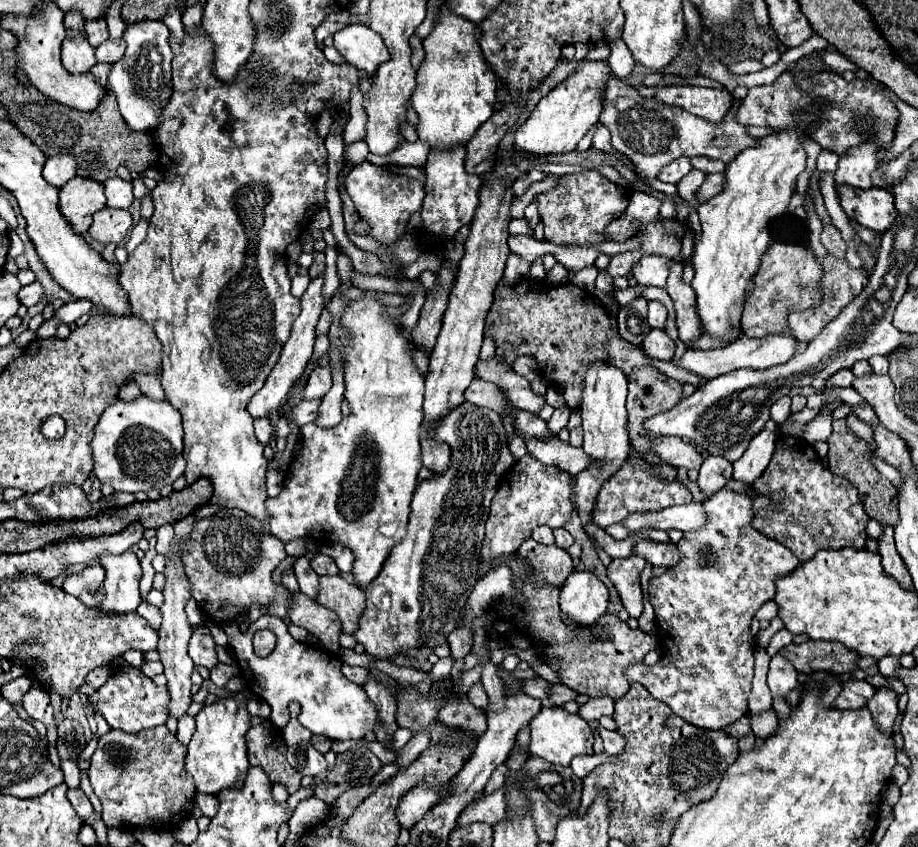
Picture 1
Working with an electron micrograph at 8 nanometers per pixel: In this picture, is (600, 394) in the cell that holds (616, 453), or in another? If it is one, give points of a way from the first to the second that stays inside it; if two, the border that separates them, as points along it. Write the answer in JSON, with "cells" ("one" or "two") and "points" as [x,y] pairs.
{"cells":"one","points":[[606,418]]}

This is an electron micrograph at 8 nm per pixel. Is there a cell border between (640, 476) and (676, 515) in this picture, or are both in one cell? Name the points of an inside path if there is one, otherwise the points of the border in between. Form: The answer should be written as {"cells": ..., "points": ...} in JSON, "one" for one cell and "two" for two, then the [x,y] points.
{"cells":"two","points":[[623,523],[623,520],[626,520],[630,515],[636,515],[637,512],[655,513],[671,506],[685,505],[693,501]]}

